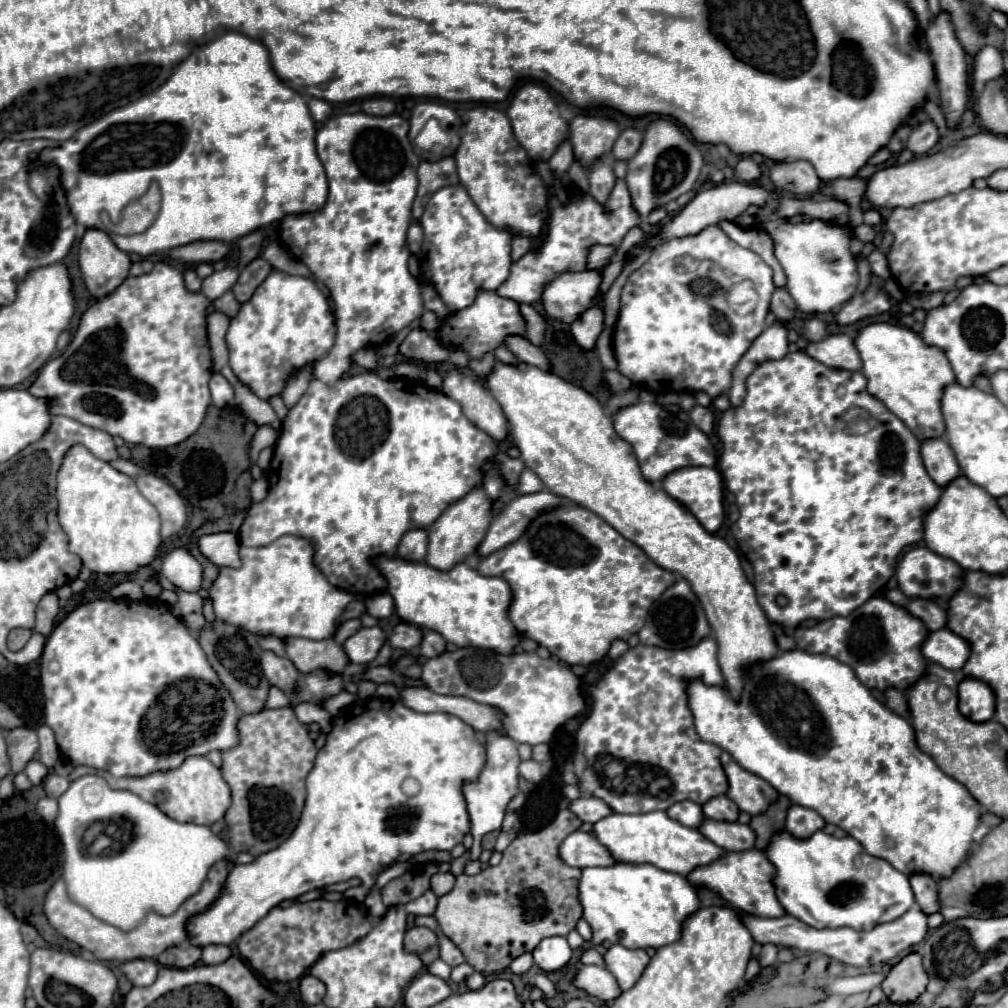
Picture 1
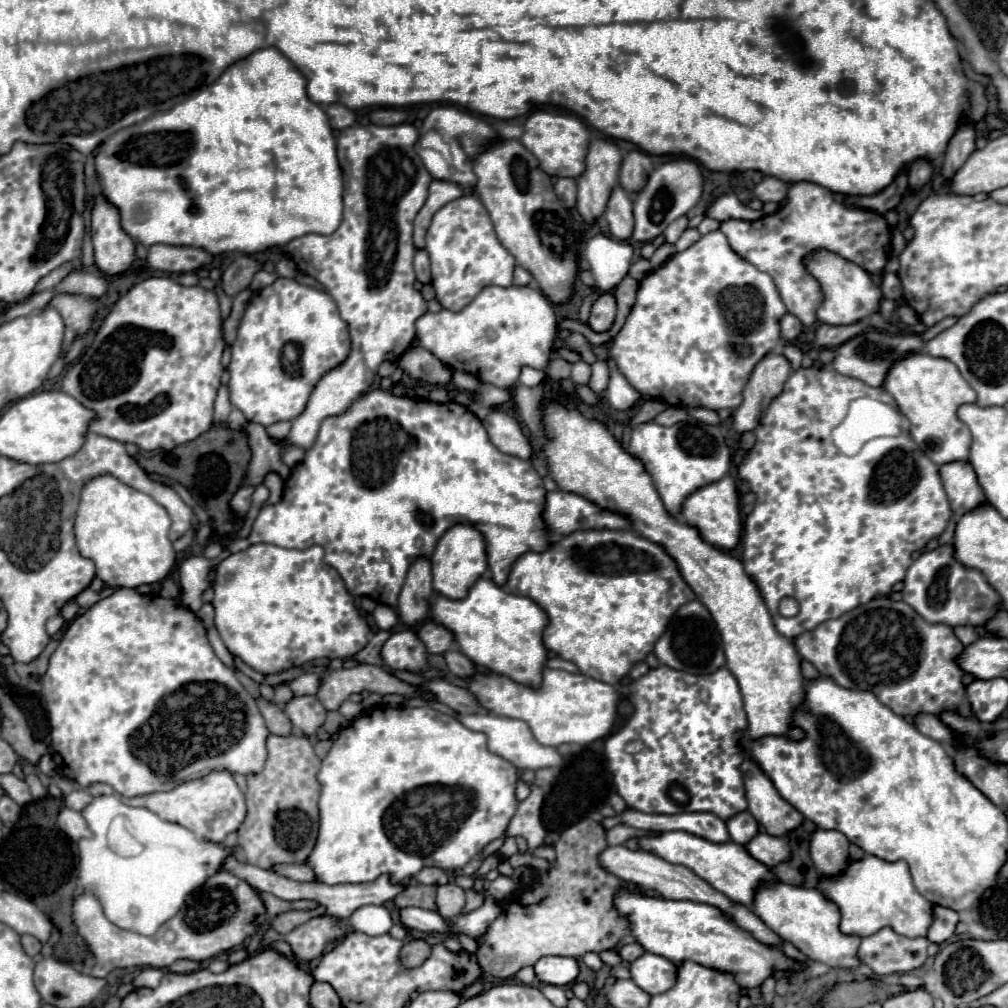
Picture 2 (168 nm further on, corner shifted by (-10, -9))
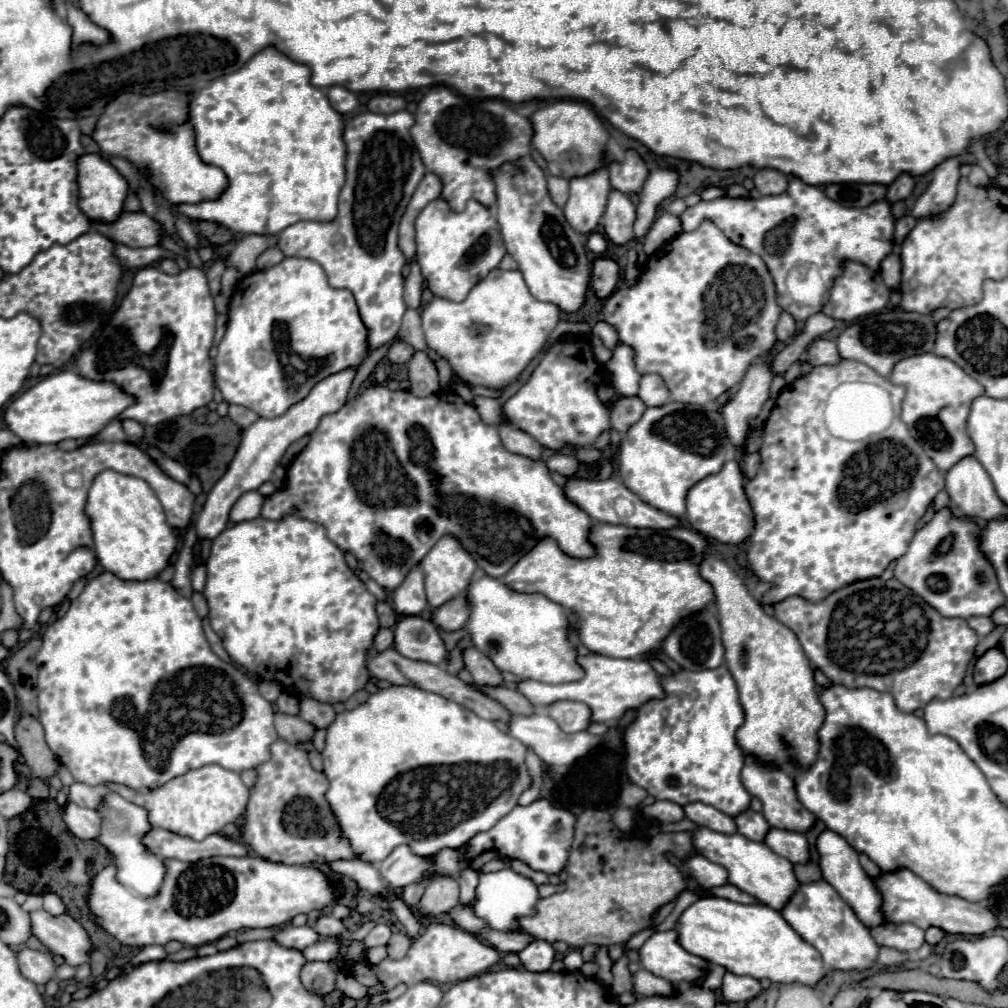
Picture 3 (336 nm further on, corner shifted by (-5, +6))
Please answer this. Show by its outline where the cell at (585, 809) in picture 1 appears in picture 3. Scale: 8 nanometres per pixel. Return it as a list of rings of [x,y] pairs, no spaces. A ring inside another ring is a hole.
[[[689,802],[683,806],[685,810],[685,816],[695,822],[697,826],[707,826],[715,832],[723,832],[723,834],[733,834],[737,828],[735,828],[735,822],[731,816],[727,816],[725,812],[713,808],[713,806],[707,806],[703,802]]]

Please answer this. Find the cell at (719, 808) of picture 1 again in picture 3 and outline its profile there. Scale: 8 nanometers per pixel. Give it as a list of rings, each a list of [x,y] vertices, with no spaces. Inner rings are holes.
[[[745,810],[739,816],[735,816],[735,824],[737,824],[739,834],[743,834],[751,840],[757,840],[757,842],[763,840],[763,836],[767,834],[767,828],[769,828],[763,814],[753,812],[753,810]]]

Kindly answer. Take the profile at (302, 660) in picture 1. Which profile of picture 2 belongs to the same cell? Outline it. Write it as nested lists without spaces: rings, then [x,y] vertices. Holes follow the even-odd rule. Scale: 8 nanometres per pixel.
[[[358,665],[352,669],[336,669],[324,673],[316,697],[328,711],[332,711],[338,709],[342,701],[348,699],[348,695],[362,691],[370,691],[378,695],[398,693],[408,697],[408,683],[400,681],[398,677],[394,679],[394,675],[388,673],[384,667]]]

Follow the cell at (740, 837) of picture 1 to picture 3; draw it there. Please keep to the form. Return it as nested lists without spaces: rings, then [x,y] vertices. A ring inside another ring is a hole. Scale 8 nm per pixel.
[[[769,828],[763,840],[775,854],[787,858],[789,862],[807,862],[809,858],[809,846],[807,838],[801,832],[781,830],[781,828]]]

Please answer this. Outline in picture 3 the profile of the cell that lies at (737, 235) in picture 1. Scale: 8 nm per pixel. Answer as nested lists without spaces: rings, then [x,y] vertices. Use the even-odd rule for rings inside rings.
[[[799,178],[789,180],[789,188],[777,196],[763,198],[717,198],[711,202],[699,202],[687,208],[681,214],[683,232],[693,232],[703,218],[715,222],[725,236],[747,248],[753,254],[759,254],[777,286],[777,302],[783,310],[791,312],[795,320],[807,320],[807,316],[819,312],[813,306],[795,304],[787,292],[787,276],[791,270],[797,270],[801,276],[807,276],[809,266],[817,266],[825,282],[833,282],[841,272],[843,260],[859,260],[869,268],[879,268],[881,260],[891,252],[893,246],[893,224],[891,206],[885,200],[873,202],[865,208],[845,208],[839,202],[831,200],[823,188],[801,182]]]

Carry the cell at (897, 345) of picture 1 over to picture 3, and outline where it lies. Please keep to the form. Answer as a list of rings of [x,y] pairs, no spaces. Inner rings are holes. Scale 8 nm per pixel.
[[[927,352],[899,360],[889,380],[905,388],[901,420],[907,424],[911,436],[921,444],[921,448],[941,472],[947,472],[961,458],[971,456],[975,452],[975,446],[967,436],[965,424],[971,400],[983,394],[983,386],[971,376],[967,376],[963,368],[943,356]]]

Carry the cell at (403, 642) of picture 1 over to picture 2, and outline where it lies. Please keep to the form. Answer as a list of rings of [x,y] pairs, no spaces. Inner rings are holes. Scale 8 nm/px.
[[[426,621],[418,629],[418,637],[426,643],[430,653],[446,653],[454,645],[454,635],[444,625],[438,625],[436,621]]]

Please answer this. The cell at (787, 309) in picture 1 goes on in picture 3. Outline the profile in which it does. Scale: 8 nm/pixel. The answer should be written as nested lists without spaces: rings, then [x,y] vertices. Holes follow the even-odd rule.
[[[781,312],[779,322],[777,322],[777,340],[789,340],[797,330],[797,322],[789,312]]]

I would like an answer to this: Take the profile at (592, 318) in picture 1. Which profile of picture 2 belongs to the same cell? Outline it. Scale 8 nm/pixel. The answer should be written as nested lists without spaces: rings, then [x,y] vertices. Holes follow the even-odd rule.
[[[602,293],[592,305],[588,325],[594,331],[608,331],[614,323],[614,317],[616,317],[616,299],[612,293]]]

